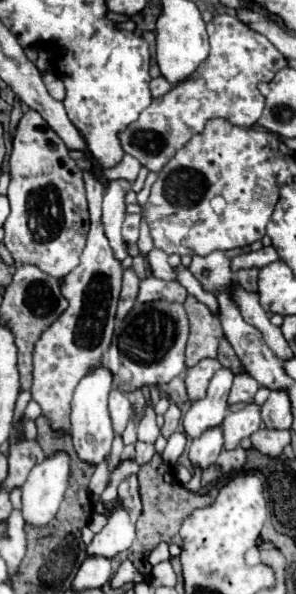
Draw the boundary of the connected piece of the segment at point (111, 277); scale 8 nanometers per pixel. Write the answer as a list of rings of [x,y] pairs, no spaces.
[[[71,153],[77,165],[85,173],[85,187],[89,199],[89,215],[91,229],[87,235],[87,245],[81,253],[81,263],[63,277],[61,291],[69,301],[67,311],[41,335],[35,343],[33,351],[33,387],[31,395],[41,405],[43,415],[51,421],[53,429],[69,429],[69,413],[71,413],[71,395],[79,379],[89,371],[89,367],[97,365],[105,355],[115,325],[115,309],[121,291],[123,267],[121,261],[115,261],[113,249],[105,237],[103,221],[101,221],[101,199],[103,185],[89,173],[91,163],[83,161],[81,153]]]

